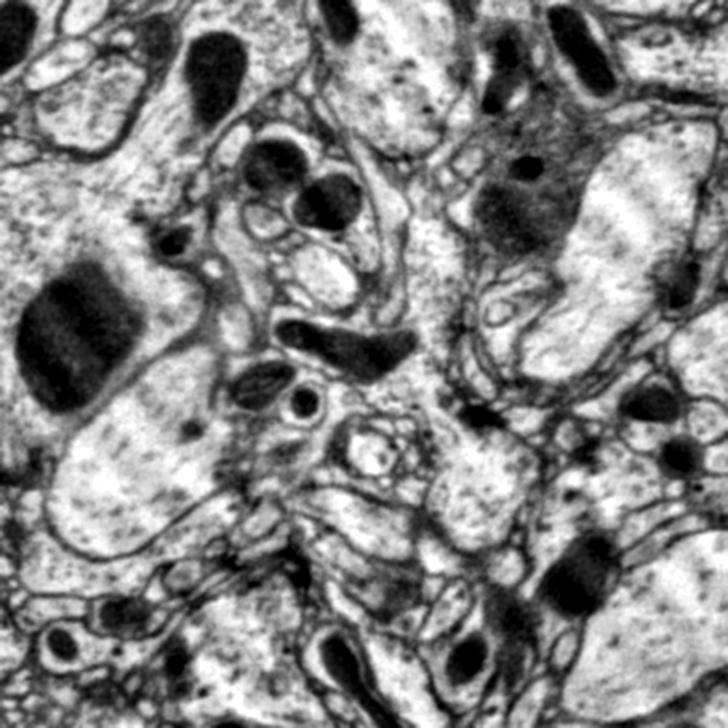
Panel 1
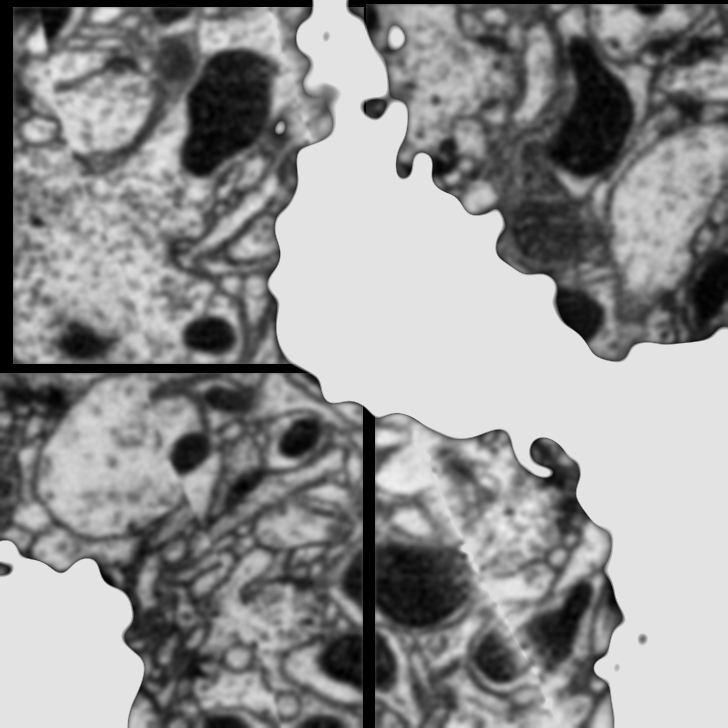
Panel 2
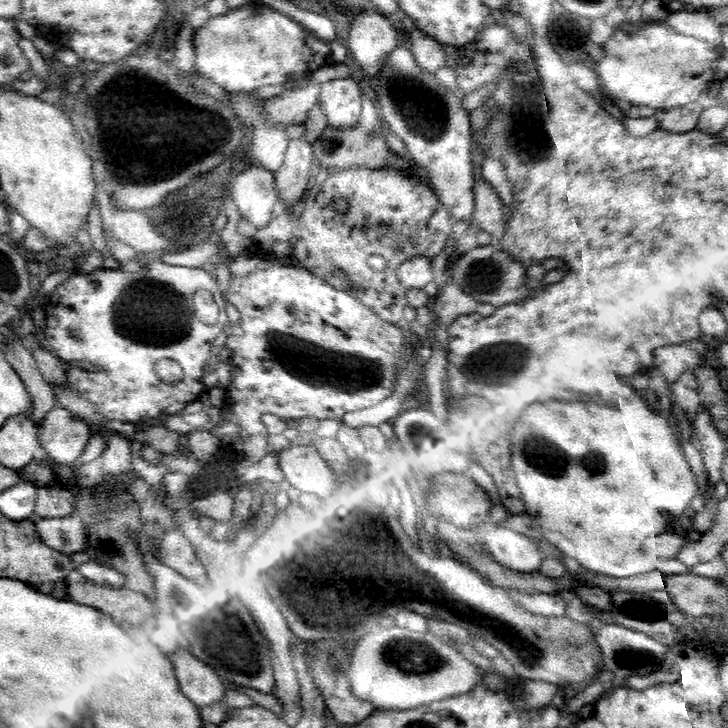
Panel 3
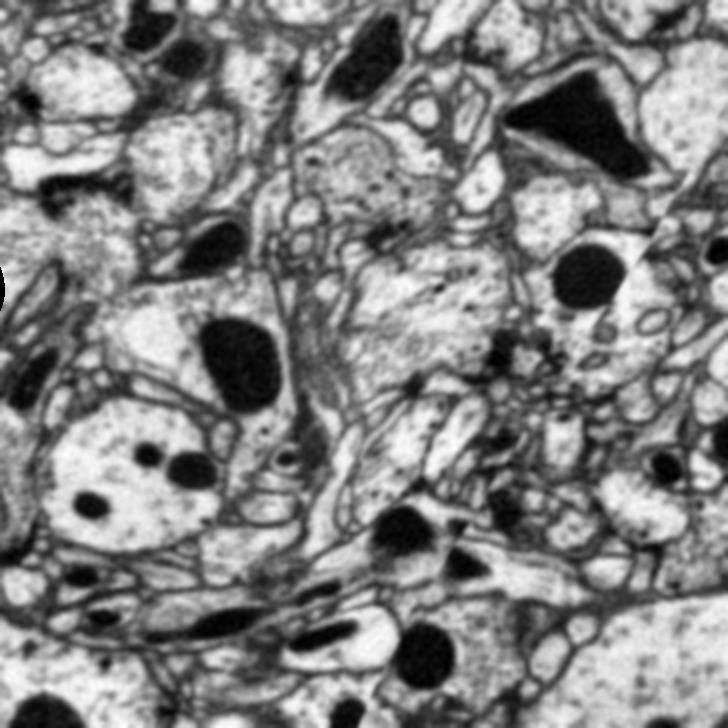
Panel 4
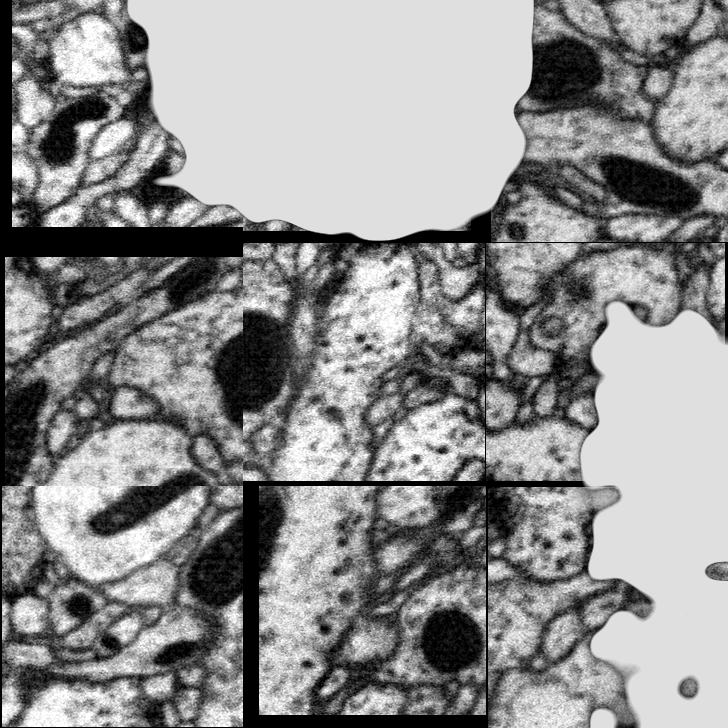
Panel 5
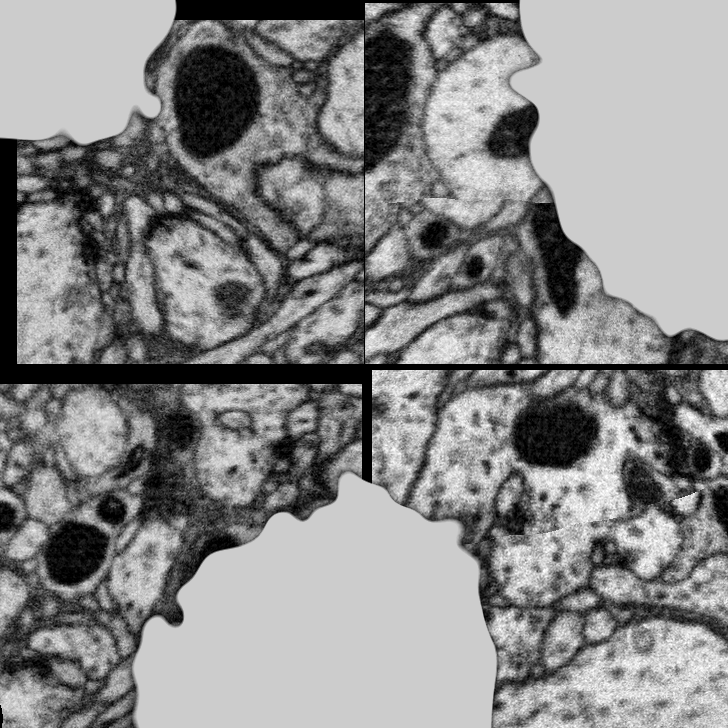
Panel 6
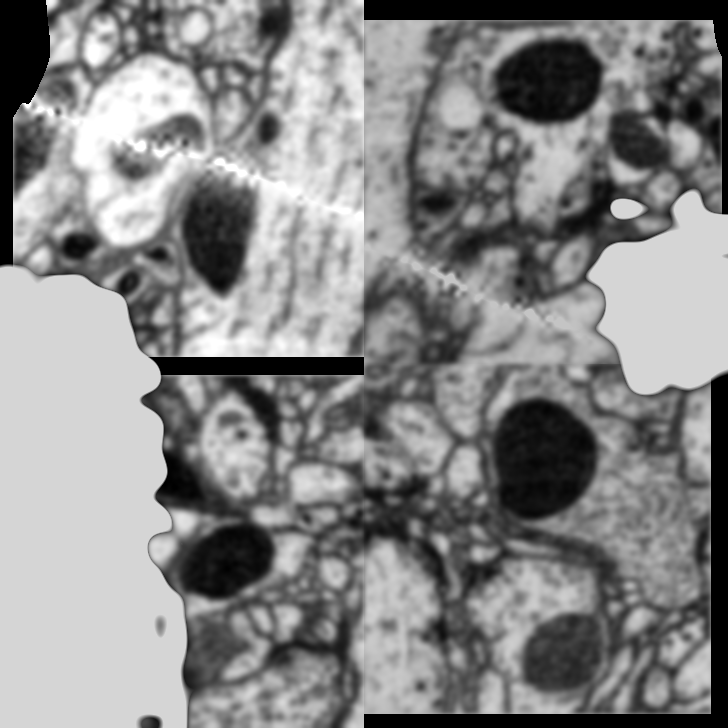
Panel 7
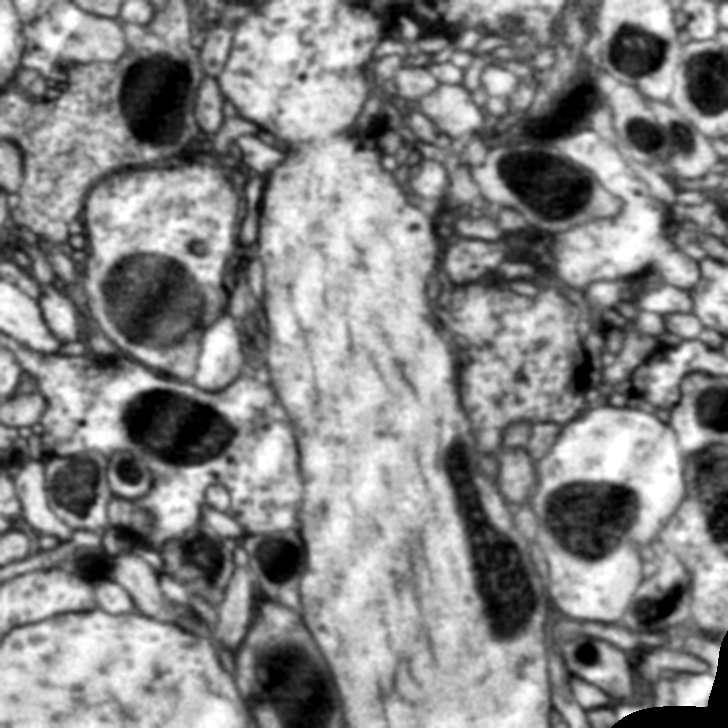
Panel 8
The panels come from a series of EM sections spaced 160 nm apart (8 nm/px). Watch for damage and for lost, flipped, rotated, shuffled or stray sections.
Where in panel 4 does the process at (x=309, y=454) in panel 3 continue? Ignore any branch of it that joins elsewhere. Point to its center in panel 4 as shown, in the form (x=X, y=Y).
(x=465, y=419)

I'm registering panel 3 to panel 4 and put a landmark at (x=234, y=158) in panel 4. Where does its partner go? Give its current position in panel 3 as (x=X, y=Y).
(x=505, y=188)

